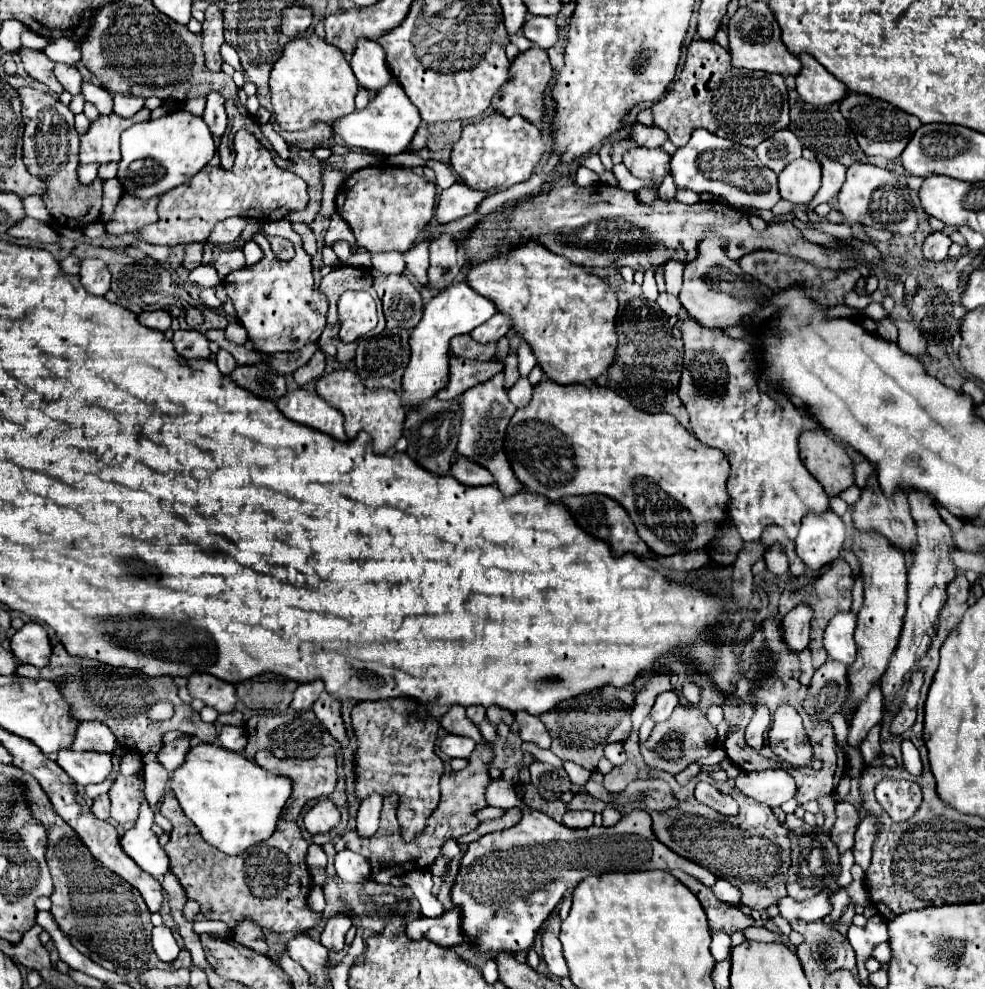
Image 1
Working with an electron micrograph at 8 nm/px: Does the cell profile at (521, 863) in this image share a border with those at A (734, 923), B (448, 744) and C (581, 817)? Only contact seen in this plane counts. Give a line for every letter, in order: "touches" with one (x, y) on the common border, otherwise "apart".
A: touches (692, 876)
B: apart
C: touches (575, 827)

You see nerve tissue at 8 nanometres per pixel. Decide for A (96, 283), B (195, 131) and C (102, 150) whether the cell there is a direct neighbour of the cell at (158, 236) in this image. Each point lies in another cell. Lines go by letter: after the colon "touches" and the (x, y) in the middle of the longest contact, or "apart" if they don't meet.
A: apart
B: touches (184, 182)
C: apart

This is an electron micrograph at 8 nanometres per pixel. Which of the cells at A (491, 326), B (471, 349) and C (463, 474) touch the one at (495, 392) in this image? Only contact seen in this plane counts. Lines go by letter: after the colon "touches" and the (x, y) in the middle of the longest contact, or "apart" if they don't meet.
A: apart
B: apart
C: touches (478, 465)

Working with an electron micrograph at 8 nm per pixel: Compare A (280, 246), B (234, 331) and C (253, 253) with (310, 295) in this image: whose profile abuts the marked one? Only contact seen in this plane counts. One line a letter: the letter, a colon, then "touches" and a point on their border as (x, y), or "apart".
A: touches (275, 254)
B: touches (244, 328)
C: touches (260, 249)

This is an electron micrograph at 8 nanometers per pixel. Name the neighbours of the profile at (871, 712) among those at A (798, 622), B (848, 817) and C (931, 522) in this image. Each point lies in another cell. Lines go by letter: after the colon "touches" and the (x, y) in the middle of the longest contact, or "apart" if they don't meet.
A: apart
B: apart
C: touches (882, 692)

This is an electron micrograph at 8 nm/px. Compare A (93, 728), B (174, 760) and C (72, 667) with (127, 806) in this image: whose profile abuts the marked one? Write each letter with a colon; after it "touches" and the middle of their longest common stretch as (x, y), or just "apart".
A: apart
B: apart
C: touches (143, 784)

